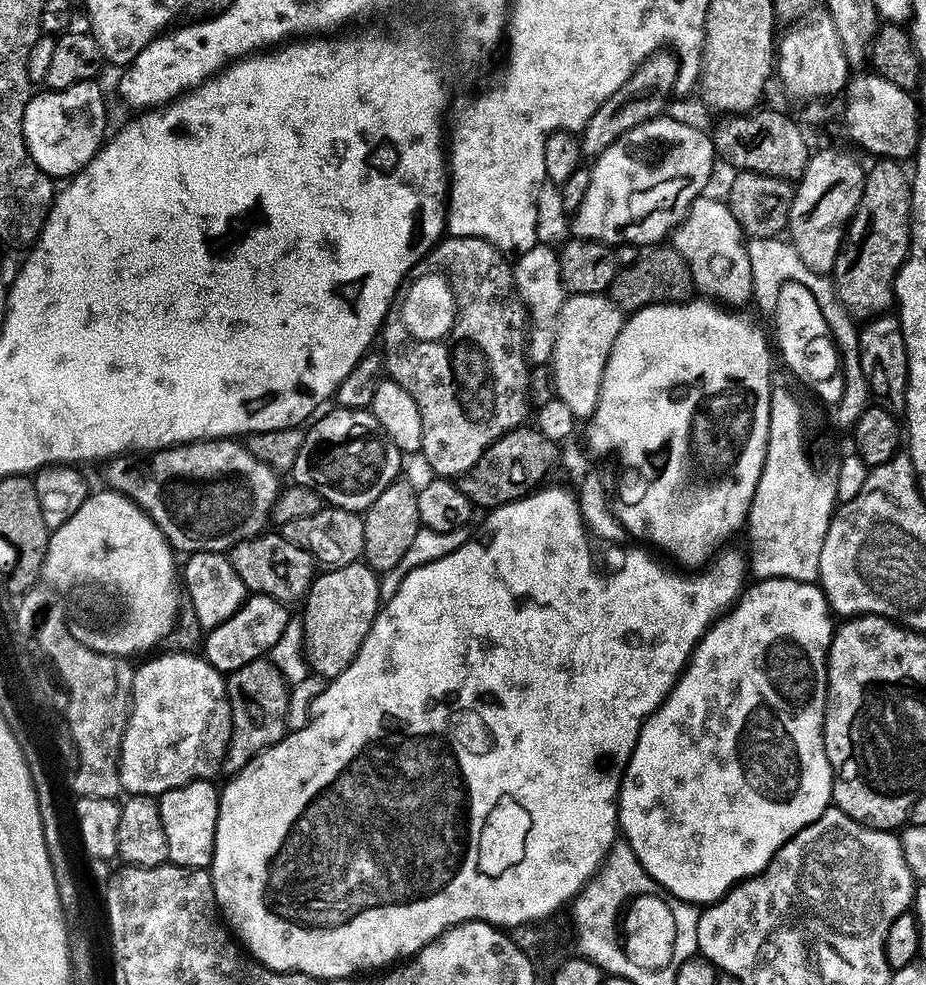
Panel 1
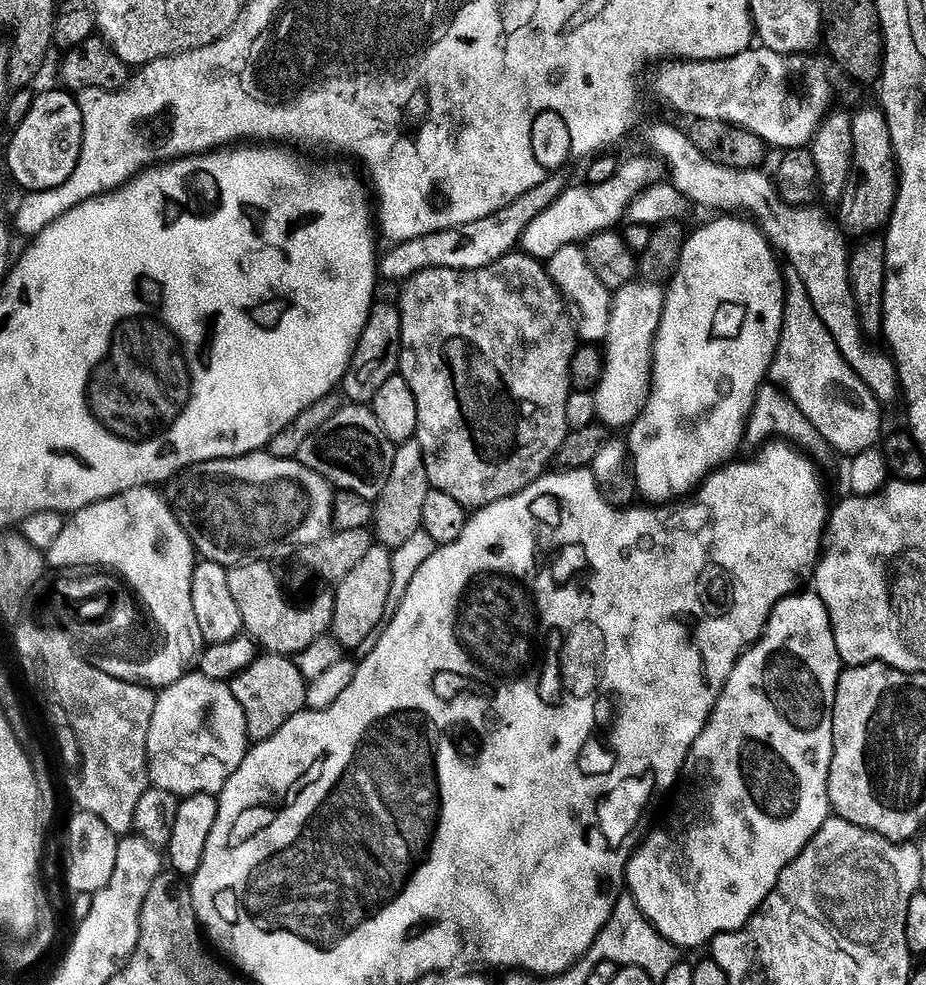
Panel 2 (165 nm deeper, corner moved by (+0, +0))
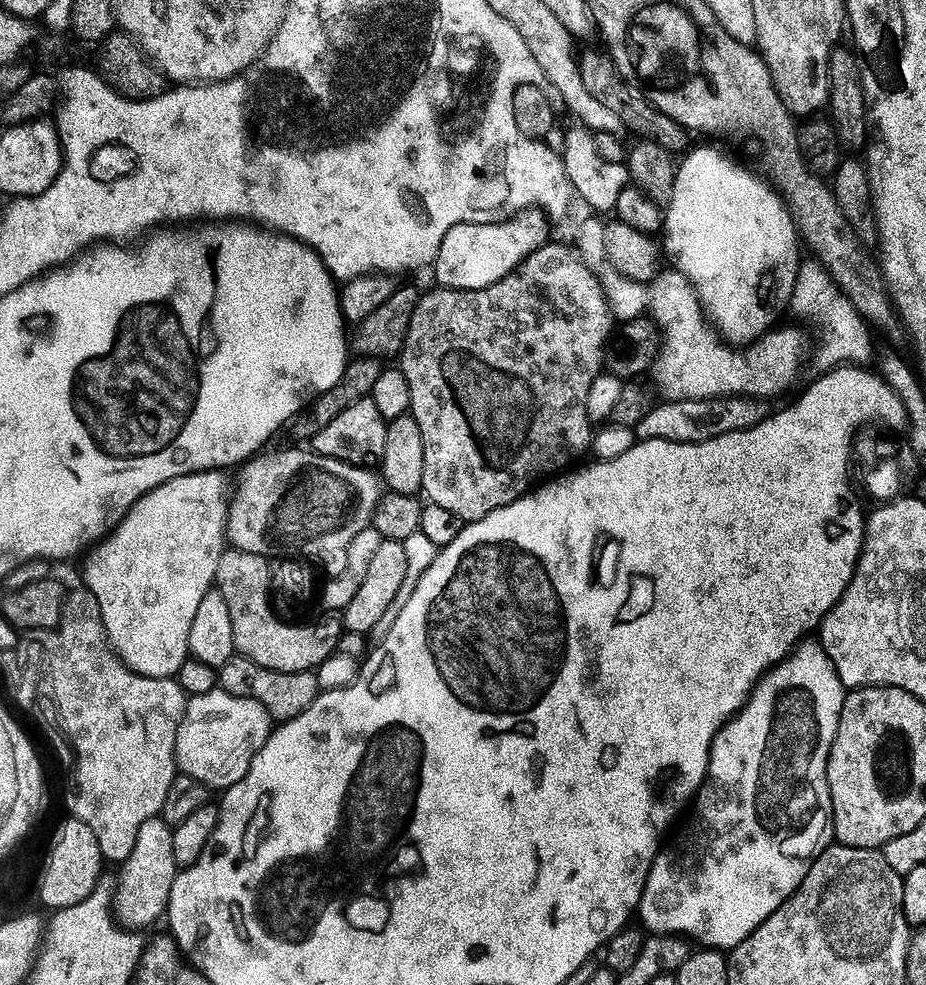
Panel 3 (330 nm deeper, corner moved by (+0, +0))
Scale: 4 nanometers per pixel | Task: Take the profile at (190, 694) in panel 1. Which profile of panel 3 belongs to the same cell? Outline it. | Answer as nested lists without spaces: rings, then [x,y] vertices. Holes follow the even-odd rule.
[[[219,686],[206,694],[193,696],[185,703],[182,722],[178,726],[178,734],[174,742],[177,769],[183,775],[202,782],[210,790],[216,790],[216,788],[227,790],[244,777],[246,770],[250,770],[250,762],[254,754],[262,750],[273,727],[274,721],[266,706],[262,706],[262,702],[254,702],[254,698],[231,696]]]

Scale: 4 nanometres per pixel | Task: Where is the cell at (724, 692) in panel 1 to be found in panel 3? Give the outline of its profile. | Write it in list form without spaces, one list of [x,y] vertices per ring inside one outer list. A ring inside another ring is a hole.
[[[805,638],[800,641],[792,650],[791,656],[781,660],[780,663],[772,665],[767,672],[761,676],[759,682],[753,688],[752,693],[748,695],[748,701],[740,707],[732,719],[727,720],[718,730],[718,734],[712,743],[712,749],[708,755],[708,769],[704,775],[704,781],[700,783],[700,789],[694,794],[696,800],[696,820],[700,824],[692,824],[680,837],[677,838],[676,844],[661,847],[656,856],[652,859],[652,865],[648,871],[648,877],[644,883],[644,889],[640,895],[638,905],[638,920],[649,933],[652,934],[671,934],[687,938],[697,945],[705,948],[715,948],[717,950],[731,950],[738,946],[751,932],[806,878],[808,867],[812,865],[813,859],[821,847],[820,839],[827,833],[830,828],[830,813],[832,803],[830,802],[830,790],[828,789],[828,780],[826,779],[826,770],[828,769],[828,755],[830,746],[836,737],[838,730],[838,718],[842,714],[842,702],[846,695],[844,684],[838,678],[834,670],[834,662],[826,654],[826,650],[820,644],[819,639]]]

